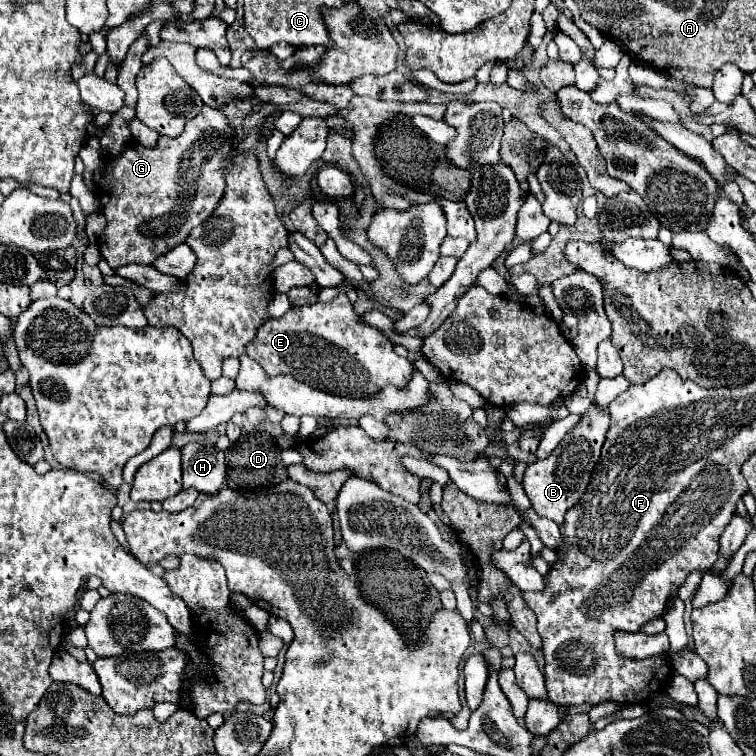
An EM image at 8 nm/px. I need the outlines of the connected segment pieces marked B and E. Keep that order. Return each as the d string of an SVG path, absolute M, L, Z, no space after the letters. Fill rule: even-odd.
M592 370L586 378L588 400L592 400L594 406L580 416L580 422L562 438L562 442L554 448L554 452L548 458L528 464L526 472L524 472L522 486L526 488L526 494L532 502L532 508L538 512L538 516L550 518L556 524L564 522L566 510L572 508L580 500L580 496L584 494L588 480L590 480L590 474L592 474L596 462L600 460L600 448L604 444L608 426L610 426L608 412L598 410L596 402L594 402L594 392L598 388L598 380L600 380L600 376L596 374L596 370Z
M346 294L314 306L290 306L282 318L272 318L260 326L252 344L246 346L246 354L258 360L268 376L292 374L310 388L352 398L376 396L386 386L406 388L414 368L412 360L392 350L378 328L360 324Z

